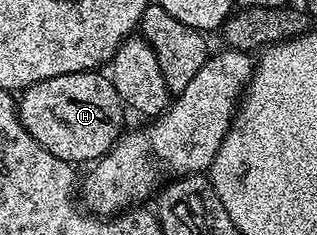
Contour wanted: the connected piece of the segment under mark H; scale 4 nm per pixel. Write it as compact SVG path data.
M97 70L71 72L63 76L51 76L47 80L39 80L20 91L17 98L17 114L21 118L23 128L31 132L33 139L47 152L51 152L51 156L74 164L96 163L97 159L112 150L113 145L123 133L121 125L125 122L124 113L126 114L126 111L123 109L119 92L115 92L115 88L106 75L104 78Z

